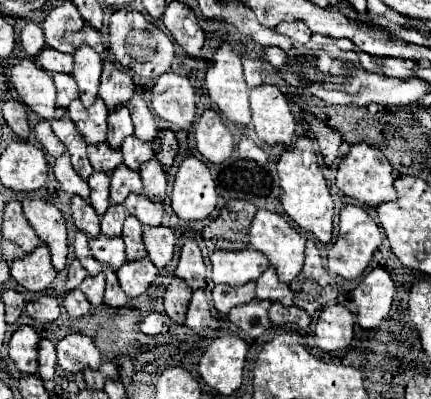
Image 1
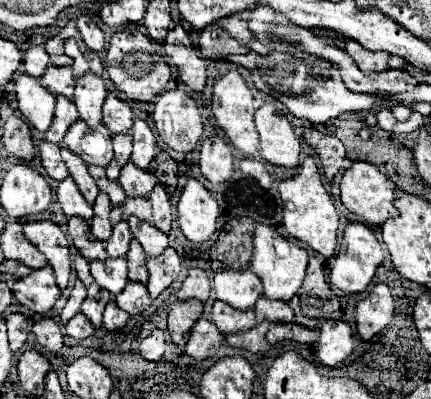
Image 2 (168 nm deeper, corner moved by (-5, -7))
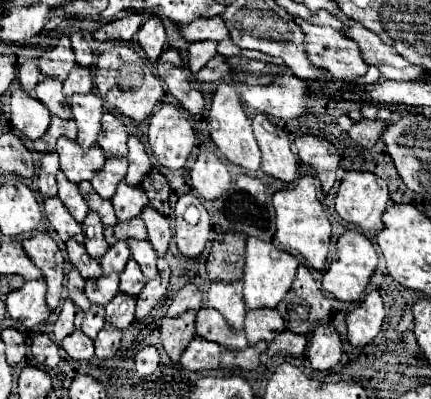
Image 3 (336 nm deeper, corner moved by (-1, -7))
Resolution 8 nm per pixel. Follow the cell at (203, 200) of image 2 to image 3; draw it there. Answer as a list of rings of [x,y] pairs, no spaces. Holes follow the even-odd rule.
[[[191,193],[181,195],[175,205],[175,241],[181,255],[189,259],[199,257],[209,239],[209,231],[211,221],[203,203]]]

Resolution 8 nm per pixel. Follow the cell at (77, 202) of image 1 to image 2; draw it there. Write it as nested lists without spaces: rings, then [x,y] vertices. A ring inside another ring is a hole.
[[[71,217],[67,227],[69,227],[69,235],[73,239],[73,245],[79,249],[79,253],[83,257],[87,257],[87,259],[107,259],[105,243],[93,237],[91,227],[85,219]]]

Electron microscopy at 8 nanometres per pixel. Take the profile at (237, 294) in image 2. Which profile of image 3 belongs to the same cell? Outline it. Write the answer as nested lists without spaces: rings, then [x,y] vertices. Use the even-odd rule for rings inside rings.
[[[213,281],[207,291],[207,305],[217,309],[235,333],[243,331],[245,303],[243,303],[243,283],[223,283]]]

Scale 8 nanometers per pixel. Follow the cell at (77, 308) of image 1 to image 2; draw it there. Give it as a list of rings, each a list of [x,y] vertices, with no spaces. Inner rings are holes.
[[[77,313],[65,323],[65,333],[75,339],[85,339],[95,333],[95,327],[91,325],[91,321],[83,313]]]

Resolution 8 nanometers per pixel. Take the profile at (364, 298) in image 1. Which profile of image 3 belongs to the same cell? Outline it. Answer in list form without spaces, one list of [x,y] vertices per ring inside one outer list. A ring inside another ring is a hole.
[[[371,291],[363,303],[347,315],[347,341],[351,345],[363,347],[375,339],[381,331],[381,323],[385,317],[385,307],[381,295]]]

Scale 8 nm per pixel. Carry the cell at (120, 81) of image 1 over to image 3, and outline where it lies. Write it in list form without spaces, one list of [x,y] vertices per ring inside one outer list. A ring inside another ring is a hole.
[[[103,115],[97,145],[107,153],[107,157],[127,157],[127,127],[117,115]]]

